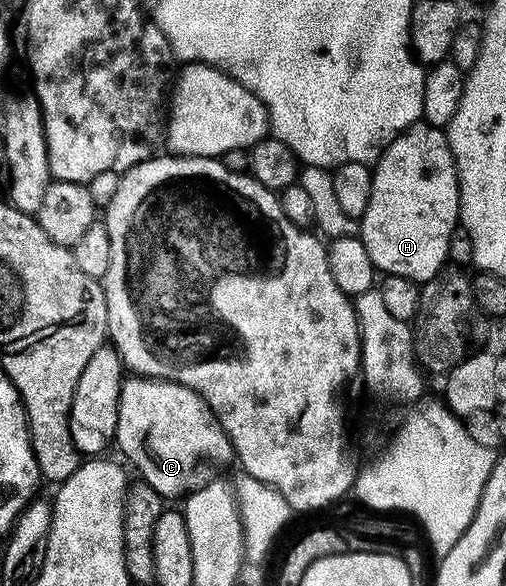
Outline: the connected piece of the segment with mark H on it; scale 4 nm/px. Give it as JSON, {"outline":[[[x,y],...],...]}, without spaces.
{"outline":[[[421,120],[415,126],[402,131],[385,148],[383,154],[376,159],[372,170],[370,204],[366,204],[366,212],[358,221],[359,240],[365,245],[377,271],[385,275],[406,276],[423,284],[445,269],[449,261],[451,233],[460,222],[460,192],[455,156],[451,154],[448,137],[441,127],[429,126]]]}

